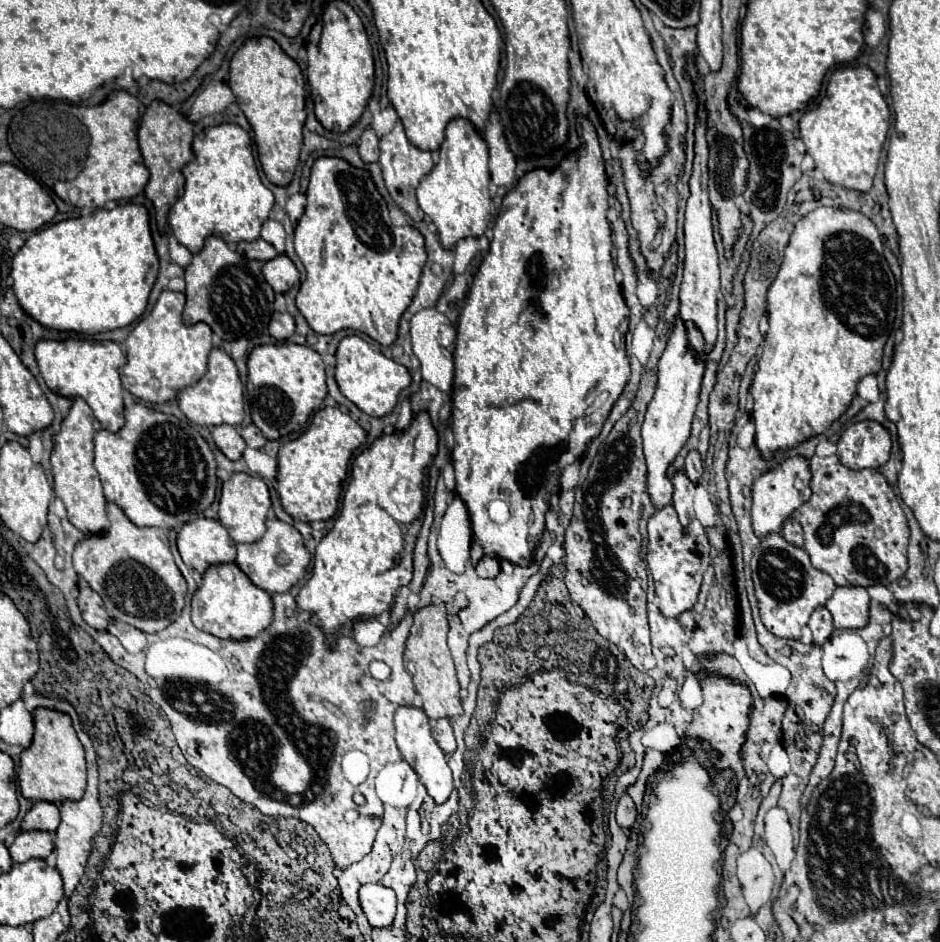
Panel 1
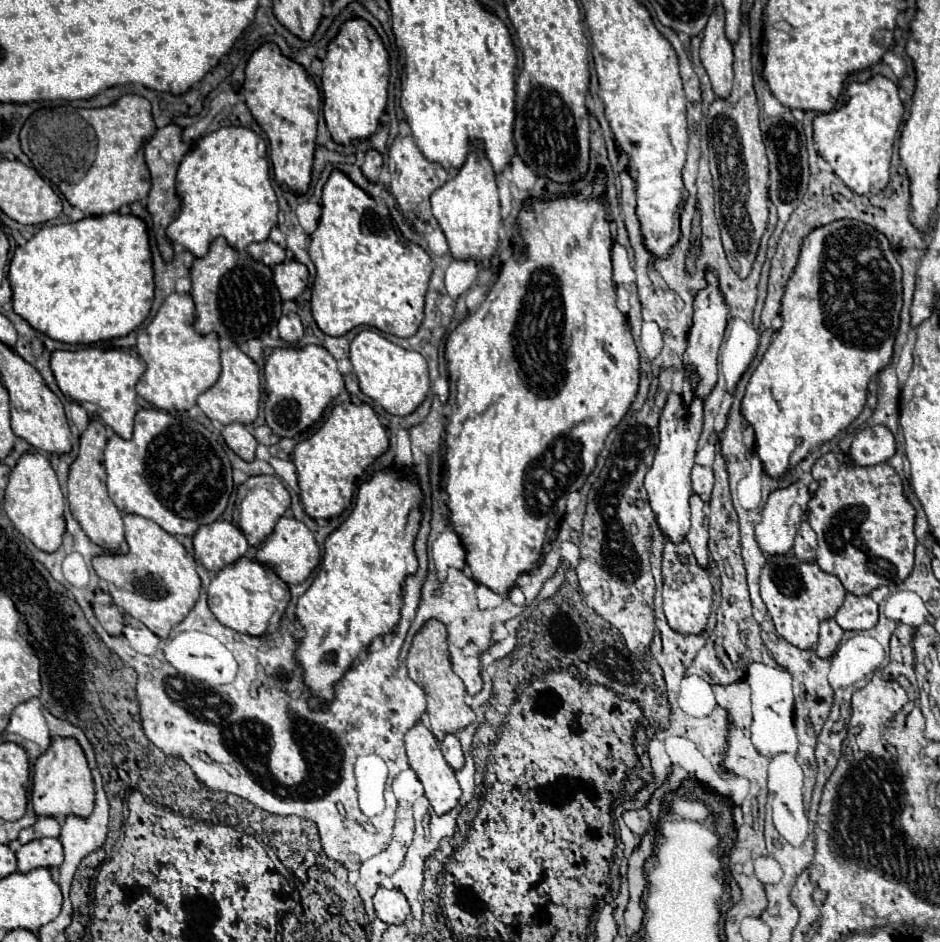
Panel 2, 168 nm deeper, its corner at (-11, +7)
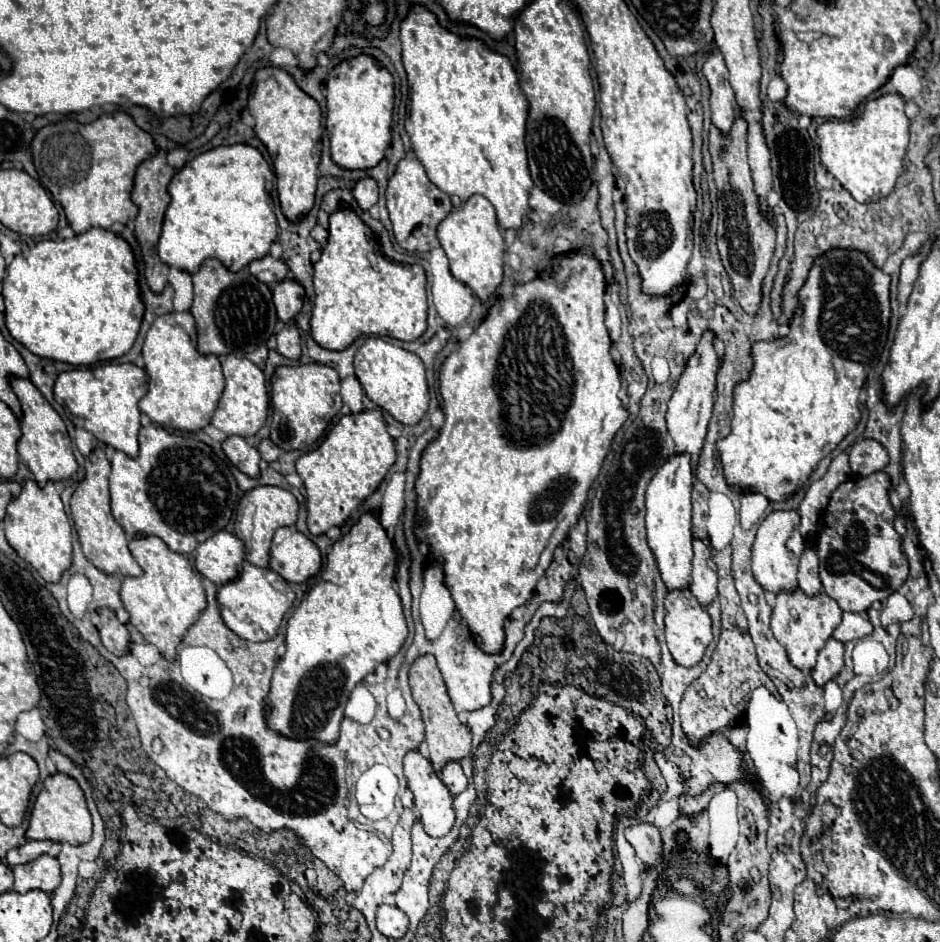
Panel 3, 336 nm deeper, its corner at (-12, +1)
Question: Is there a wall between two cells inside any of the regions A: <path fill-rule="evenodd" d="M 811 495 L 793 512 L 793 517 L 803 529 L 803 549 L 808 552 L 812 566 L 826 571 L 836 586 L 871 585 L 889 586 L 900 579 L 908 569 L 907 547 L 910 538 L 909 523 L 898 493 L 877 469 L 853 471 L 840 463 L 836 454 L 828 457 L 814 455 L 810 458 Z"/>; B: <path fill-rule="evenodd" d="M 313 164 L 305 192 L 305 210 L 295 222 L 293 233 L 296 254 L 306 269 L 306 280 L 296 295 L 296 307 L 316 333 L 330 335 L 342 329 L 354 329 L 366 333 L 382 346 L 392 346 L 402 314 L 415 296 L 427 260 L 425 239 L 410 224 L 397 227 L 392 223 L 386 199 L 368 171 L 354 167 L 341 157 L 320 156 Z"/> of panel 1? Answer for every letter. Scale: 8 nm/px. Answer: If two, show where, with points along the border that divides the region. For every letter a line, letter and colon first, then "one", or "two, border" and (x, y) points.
A: one
B: one

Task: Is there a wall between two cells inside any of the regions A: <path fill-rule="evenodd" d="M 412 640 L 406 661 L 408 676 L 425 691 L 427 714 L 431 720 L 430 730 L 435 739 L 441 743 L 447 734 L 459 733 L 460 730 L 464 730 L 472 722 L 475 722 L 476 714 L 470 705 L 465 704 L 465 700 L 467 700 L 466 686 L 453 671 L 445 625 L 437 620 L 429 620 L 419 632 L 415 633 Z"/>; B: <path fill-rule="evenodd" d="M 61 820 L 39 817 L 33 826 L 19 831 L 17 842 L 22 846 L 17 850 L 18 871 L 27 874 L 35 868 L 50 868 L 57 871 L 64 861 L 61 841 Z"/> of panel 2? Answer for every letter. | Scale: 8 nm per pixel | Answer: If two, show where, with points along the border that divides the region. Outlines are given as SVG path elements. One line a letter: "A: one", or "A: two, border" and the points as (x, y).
A: one
B: two, border (58, 837), (39, 837), (22, 845)

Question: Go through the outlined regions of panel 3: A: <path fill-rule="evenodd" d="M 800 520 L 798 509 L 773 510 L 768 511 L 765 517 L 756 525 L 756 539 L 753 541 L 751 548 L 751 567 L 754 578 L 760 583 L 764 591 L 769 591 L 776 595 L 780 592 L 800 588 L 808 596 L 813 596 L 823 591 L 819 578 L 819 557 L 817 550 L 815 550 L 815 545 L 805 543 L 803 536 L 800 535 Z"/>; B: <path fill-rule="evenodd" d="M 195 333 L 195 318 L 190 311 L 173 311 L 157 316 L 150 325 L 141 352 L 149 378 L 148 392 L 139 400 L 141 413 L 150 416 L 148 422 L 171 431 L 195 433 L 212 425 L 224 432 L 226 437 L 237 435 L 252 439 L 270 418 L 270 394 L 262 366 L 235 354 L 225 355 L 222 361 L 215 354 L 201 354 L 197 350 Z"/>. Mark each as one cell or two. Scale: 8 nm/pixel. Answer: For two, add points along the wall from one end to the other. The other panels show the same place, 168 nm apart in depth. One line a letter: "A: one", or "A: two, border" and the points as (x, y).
A: two, border (806, 543), (797, 563), (796, 580), (799, 587)
B: two, border (221, 361), (220, 367), (224, 385), (215, 410), (211, 415), (210, 424)

